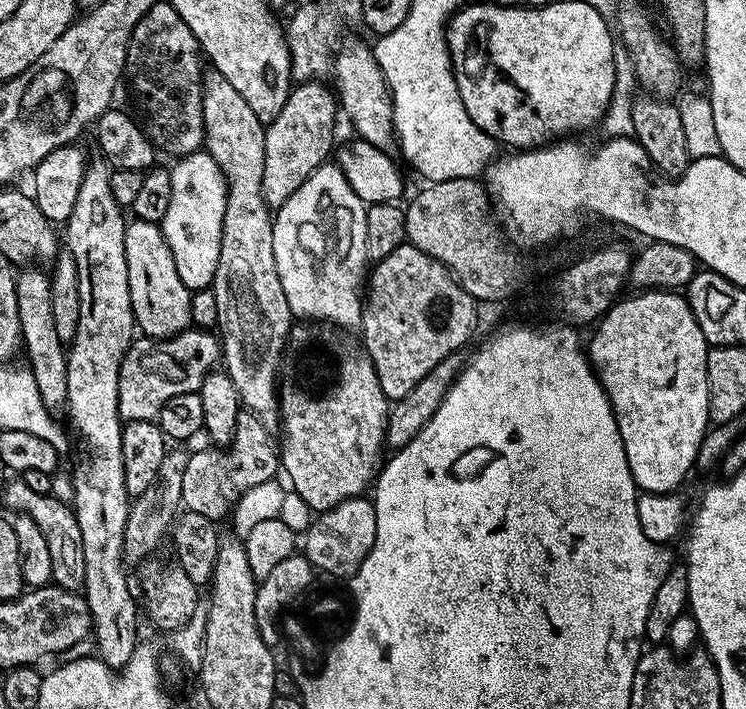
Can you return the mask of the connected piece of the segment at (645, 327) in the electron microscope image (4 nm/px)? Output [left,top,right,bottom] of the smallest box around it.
[586,290,710,494]

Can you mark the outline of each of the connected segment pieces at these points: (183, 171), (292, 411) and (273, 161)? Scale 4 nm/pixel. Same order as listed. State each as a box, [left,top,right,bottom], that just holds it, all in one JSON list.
[[159,150,228,293],[278,322,390,514],[262,79,338,209]]

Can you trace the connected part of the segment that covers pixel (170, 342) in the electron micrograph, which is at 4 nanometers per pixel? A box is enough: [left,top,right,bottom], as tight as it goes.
[118,330,222,421]

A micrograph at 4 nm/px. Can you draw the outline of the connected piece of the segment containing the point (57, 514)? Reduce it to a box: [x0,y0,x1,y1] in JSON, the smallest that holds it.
[4,478,86,589]

